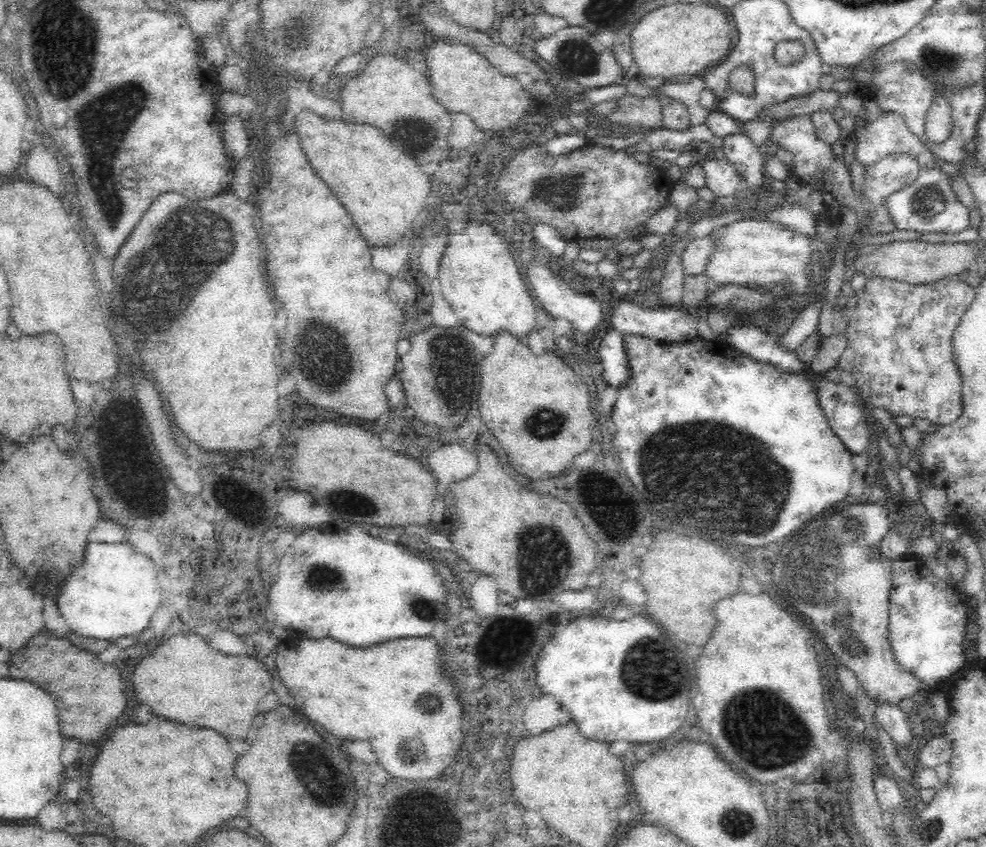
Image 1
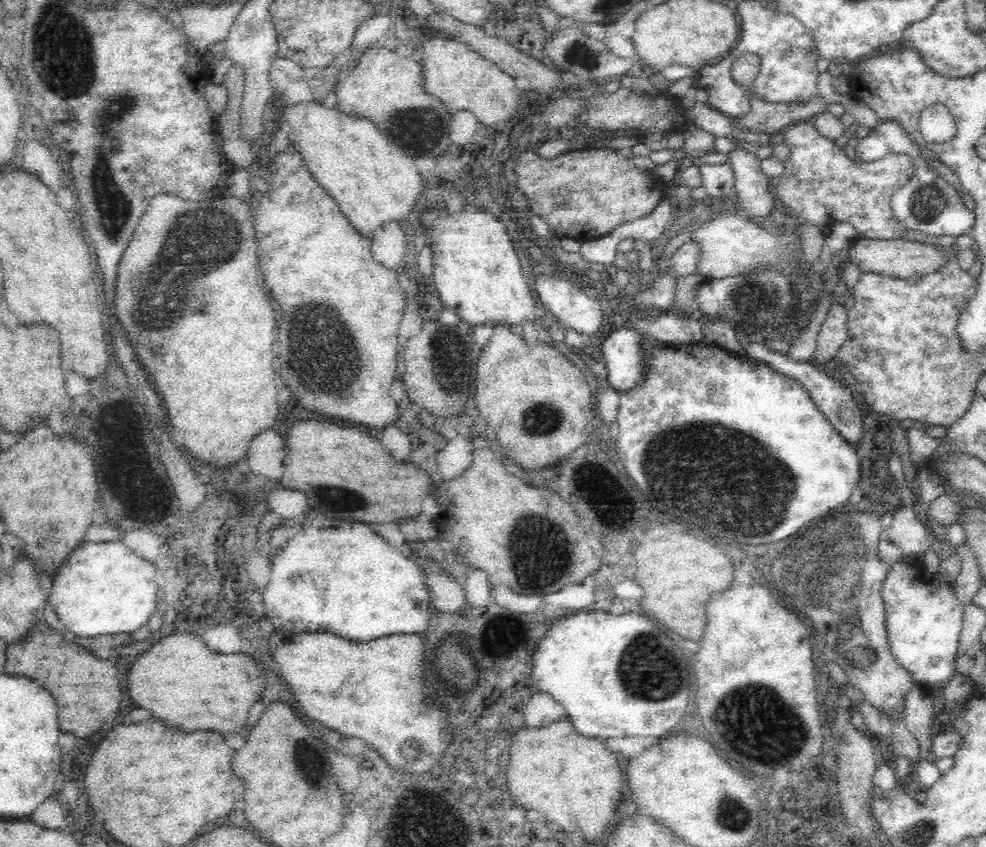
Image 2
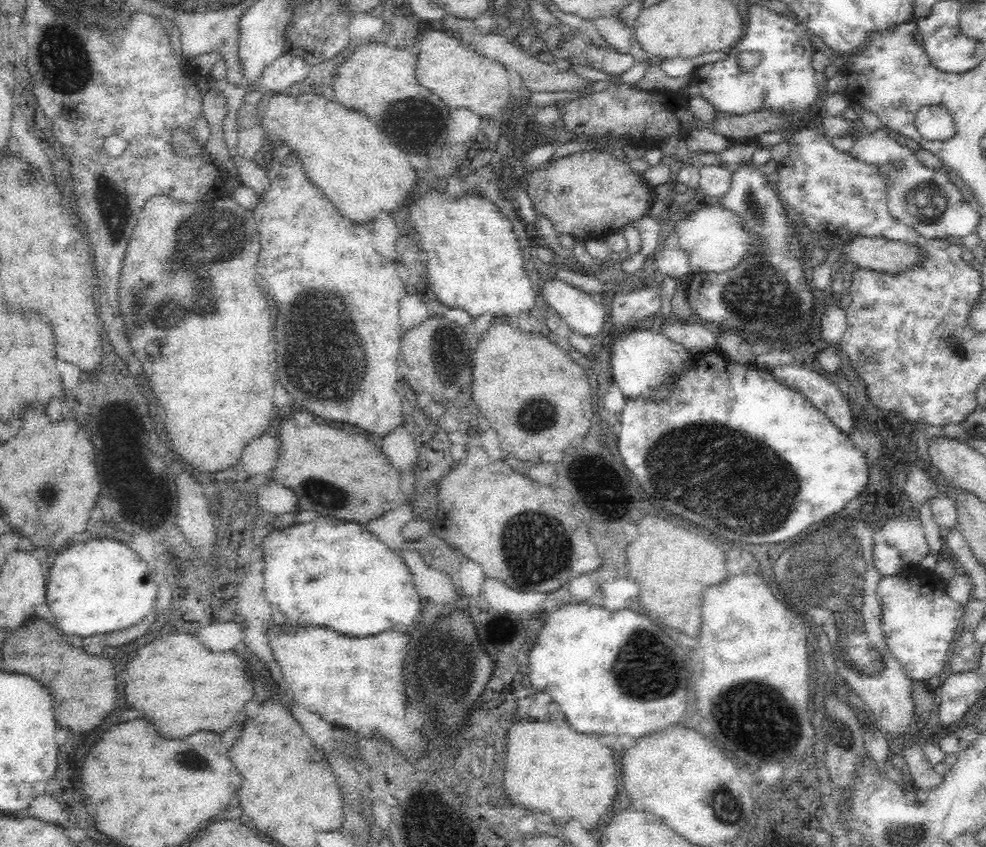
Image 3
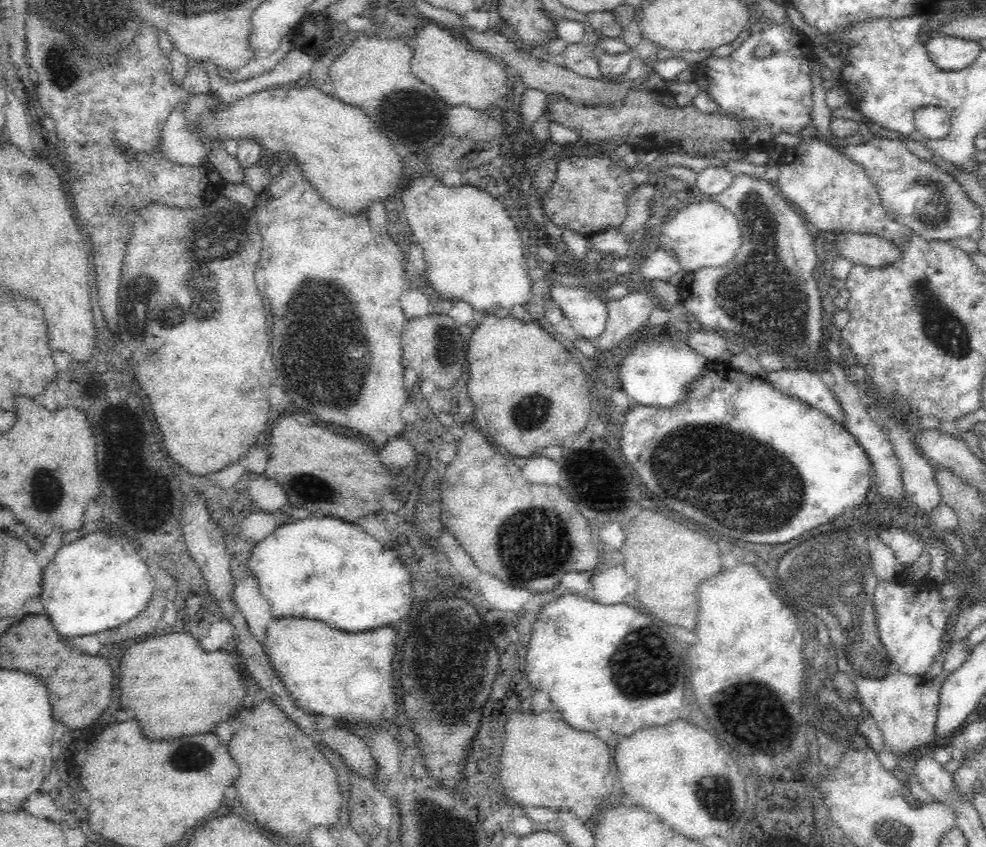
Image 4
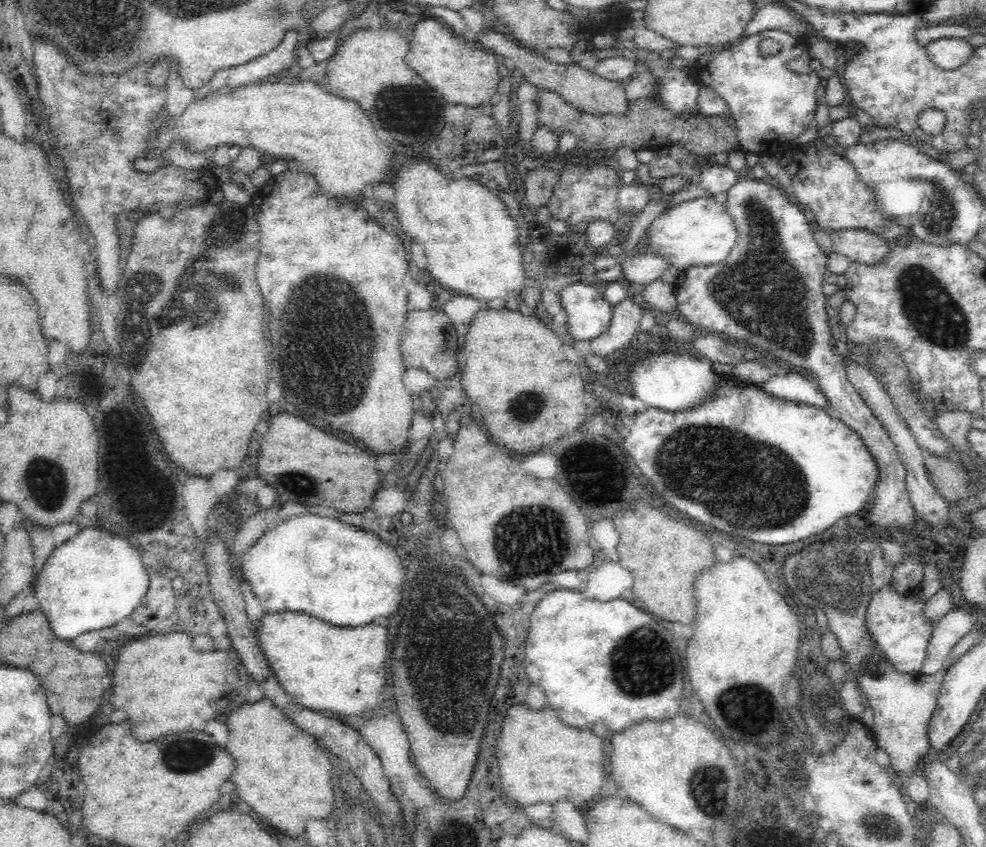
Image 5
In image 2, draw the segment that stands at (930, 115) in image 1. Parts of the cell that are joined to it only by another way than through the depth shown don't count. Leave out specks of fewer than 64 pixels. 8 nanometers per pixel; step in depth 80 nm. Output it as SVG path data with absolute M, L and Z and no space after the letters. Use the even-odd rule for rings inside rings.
M940 103L924 108L918 118L918 135L932 143L950 141L956 135L952 112Z

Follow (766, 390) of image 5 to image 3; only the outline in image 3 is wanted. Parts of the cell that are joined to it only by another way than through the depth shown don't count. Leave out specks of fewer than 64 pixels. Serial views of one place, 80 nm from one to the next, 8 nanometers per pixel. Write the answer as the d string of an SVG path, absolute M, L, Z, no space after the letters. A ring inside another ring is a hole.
M814 363L776 366L770 373L782 387L802 394L814 408L822 411L834 425L841 428L842 432L852 433L850 403L846 402L842 389L831 385L823 373L816 371Z

